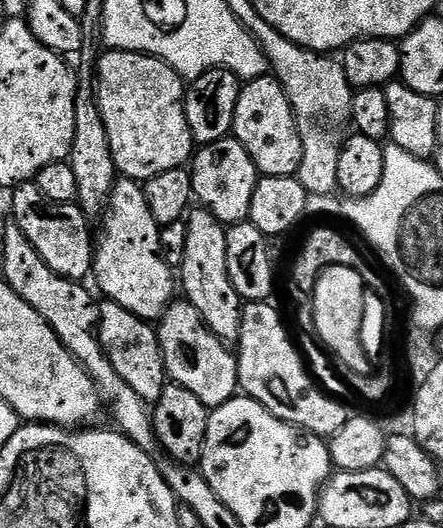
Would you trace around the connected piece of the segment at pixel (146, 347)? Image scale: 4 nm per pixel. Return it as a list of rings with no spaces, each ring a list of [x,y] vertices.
[[[104,300],[99,305],[98,334],[109,363],[113,363],[113,371],[117,371],[117,375],[121,375],[121,379],[125,379],[125,383],[129,383],[129,387],[133,387],[133,391],[137,391],[137,395],[141,395],[143,401],[148,403],[159,401],[169,384],[169,378],[161,355],[156,326],[125,311],[125,307]]]

